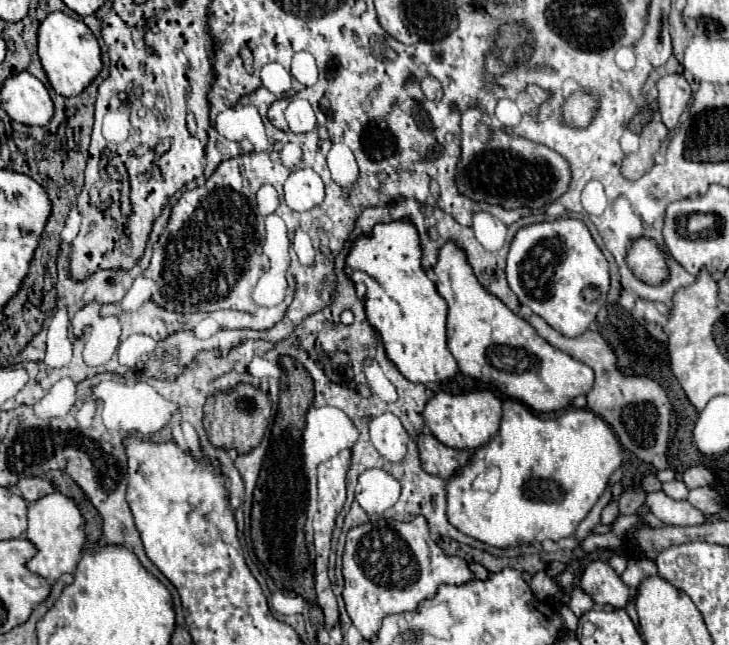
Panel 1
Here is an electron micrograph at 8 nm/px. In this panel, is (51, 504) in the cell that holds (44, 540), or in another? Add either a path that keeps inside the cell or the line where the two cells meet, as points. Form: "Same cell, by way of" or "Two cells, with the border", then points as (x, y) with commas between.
Same cell, by way of (45, 540)

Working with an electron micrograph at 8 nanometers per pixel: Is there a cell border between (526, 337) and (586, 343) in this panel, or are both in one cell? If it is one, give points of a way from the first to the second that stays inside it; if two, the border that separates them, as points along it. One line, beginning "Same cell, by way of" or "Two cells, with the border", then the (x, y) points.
Two cells, with the border (525, 320), (551, 346), (555, 346), (555, 348), (562, 350), (565, 354), (569, 354), (575, 360), (590, 366), (594, 372), (594, 382)

